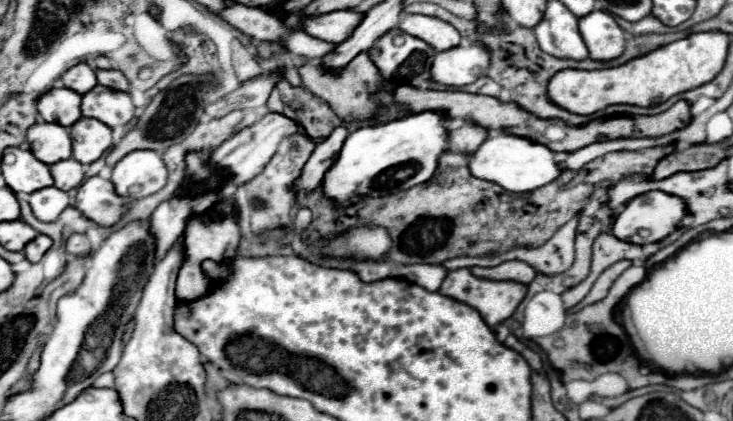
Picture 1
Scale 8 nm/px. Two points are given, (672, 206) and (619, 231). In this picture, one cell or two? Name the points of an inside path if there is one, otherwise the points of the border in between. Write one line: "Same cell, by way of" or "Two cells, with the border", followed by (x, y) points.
Same cell, by way of (643, 213)

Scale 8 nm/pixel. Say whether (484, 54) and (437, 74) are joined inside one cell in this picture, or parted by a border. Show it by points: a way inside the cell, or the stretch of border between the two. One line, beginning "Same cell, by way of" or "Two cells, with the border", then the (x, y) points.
Same cell, by way of (460, 63)

